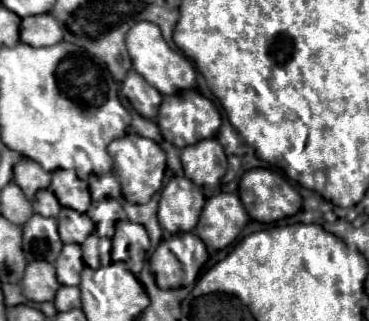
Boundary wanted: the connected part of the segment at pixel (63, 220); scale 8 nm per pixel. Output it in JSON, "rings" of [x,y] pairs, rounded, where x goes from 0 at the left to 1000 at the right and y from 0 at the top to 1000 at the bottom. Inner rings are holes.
{"rings":[[[168,648],[157,673],[157,729],[173,760],[222,760],[255,723],[255,692],[195,648]]]}

